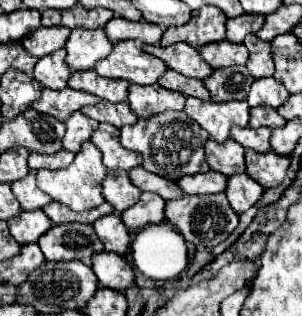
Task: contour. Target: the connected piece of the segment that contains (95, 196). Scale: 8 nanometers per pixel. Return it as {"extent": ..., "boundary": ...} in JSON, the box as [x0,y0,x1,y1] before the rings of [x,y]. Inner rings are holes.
{"extent":[36,141,106,211],"boundary":[[[84,141],[82,149],[76,153],[76,159],[66,169],[40,169],[36,175],[38,187],[50,195],[54,201],[68,205],[72,211],[88,211],[104,203],[102,197],[102,179],[106,177],[106,167],[102,165],[102,155],[92,141]]]}

